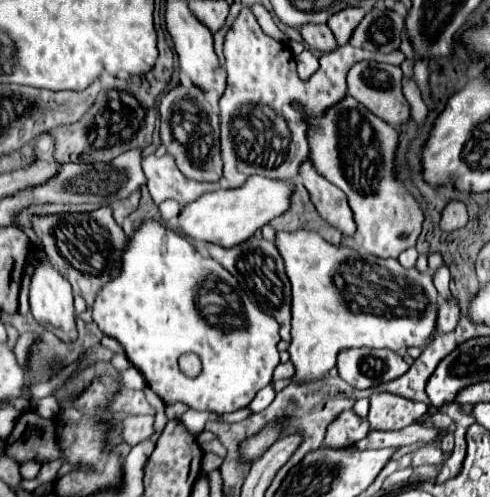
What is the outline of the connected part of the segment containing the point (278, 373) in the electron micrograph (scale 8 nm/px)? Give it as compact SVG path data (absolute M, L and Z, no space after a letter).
M291 361L279 363L274 369L272 380L291 379L295 373L295 368Z

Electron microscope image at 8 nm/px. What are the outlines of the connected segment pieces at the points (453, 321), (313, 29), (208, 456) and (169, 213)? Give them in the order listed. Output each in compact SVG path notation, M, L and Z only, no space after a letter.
M456 299L444 301L438 309L438 331L450 333L458 325L458 315L460 315L458 301Z
M308 23L308 25L302 25L300 27L300 35L304 39L304 43L308 43L308 47L312 49L318 49L322 53L328 53L328 51L334 51L338 45L336 45L336 39L332 35L332 31L328 29L328 25L316 25L316 23Z
M204 453L201 469L208 473L210 471L219 469L223 462L223 459L216 454L213 453Z
M164 201L162 205L159 205L160 215L162 215L164 221L170 221L170 219L178 217L180 215L180 209L182 207L176 201Z

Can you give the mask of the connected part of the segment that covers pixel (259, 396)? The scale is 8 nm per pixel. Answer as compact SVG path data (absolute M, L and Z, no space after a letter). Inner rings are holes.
M266 385L260 393L256 393L256 397L254 397L254 401L248 405L250 409L252 409L252 413L256 413L256 411L262 411L262 409L266 409L272 401L274 401L274 397L276 397L276 391L274 391L274 387L272 385Z

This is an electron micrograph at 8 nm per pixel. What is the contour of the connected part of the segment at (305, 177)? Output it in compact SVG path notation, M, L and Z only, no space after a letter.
M304 161L300 167L300 177L304 187L310 193L310 199L320 213L324 221L328 221L332 227L336 227L342 235L354 237L356 235L356 223L352 219L352 209L348 207L348 199L344 191L340 191L336 185L320 177L312 165L312 161Z

